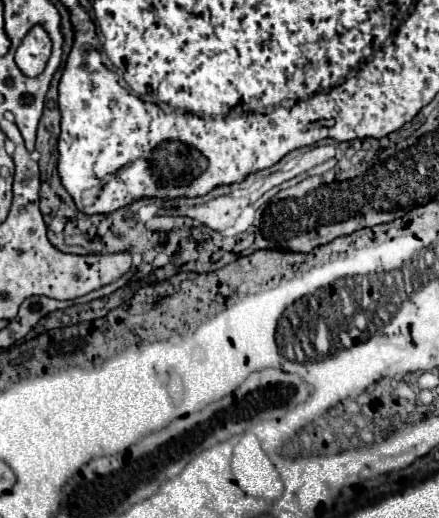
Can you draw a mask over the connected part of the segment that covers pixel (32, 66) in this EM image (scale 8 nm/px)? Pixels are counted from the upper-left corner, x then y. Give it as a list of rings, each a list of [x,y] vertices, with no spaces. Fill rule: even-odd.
[[[34,26],[16,50],[18,68],[30,78],[42,74],[42,70],[46,68],[46,62],[50,58],[50,48],[52,48],[52,42],[50,42],[48,34],[44,32],[44,28]]]

